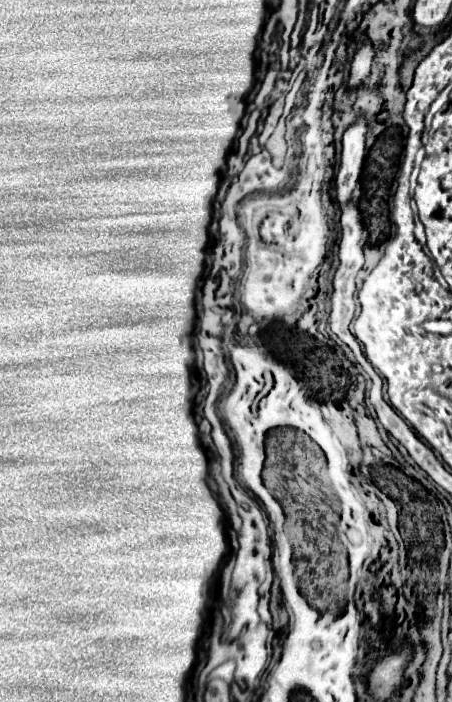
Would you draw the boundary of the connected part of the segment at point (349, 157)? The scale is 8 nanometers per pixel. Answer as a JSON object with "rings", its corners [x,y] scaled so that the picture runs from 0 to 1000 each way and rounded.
{"rings":[[[794,165],[759,191],[759,217],[754,217],[754,239],[741,254],[746,262],[746,285],[759,293],[799,251],[803,228],[808,228],[808,194],[816,188],[816,171],[808,165]]]}

